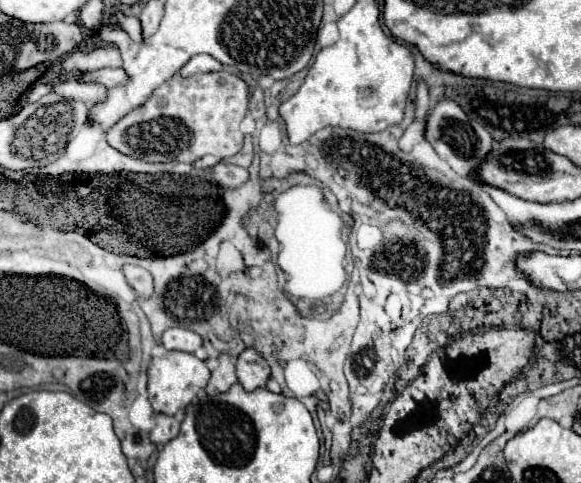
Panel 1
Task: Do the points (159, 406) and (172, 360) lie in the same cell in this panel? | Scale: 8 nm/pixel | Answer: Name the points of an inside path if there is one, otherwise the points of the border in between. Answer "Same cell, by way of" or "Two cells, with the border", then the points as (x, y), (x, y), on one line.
Same cell, by way of (161, 392)

